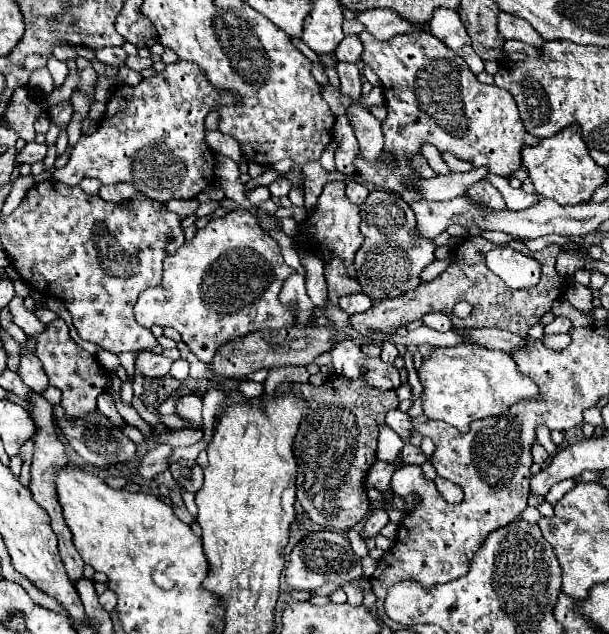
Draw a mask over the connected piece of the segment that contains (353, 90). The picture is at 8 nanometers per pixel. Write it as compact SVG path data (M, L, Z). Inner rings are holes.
M339 62L337 72L339 72L339 80L341 80L341 90L357 100L361 96L359 68L355 64L349 64L349 62Z

